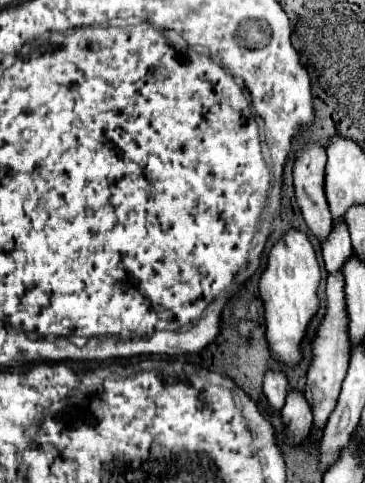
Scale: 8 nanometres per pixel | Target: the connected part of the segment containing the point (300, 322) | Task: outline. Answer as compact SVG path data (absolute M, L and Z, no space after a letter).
M288 229L270 249L266 269L260 277L260 297L266 309L266 339L270 351L286 365L300 361L300 341L306 333L306 325L318 311L318 289L320 267L316 253L304 233L298 229Z

